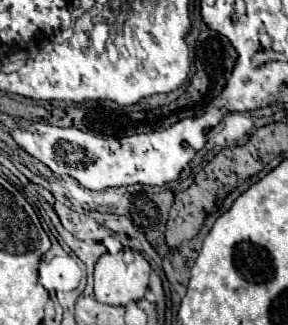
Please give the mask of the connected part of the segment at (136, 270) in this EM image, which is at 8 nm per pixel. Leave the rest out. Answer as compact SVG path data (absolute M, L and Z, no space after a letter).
M134 251L132 263L124 263L110 253L102 255L94 267L96 301L106 305L128 305L144 299L150 271L150 263L138 251Z

